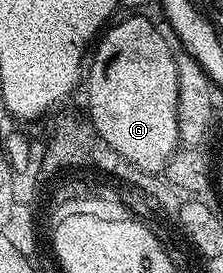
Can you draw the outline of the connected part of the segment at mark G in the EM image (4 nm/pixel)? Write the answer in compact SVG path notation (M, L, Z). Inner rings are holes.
M126 18L123 22L117 22L97 39L93 47L88 73L84 78L84 102L88 107L88 117L96 126L96 132L109 146L116 148L116 152L120 152L120 156L124 156L124 160L128 160L136 169L157 174L165 171L167 162L180 146L176 54L175 51L170 51L165 36L148 19Z

